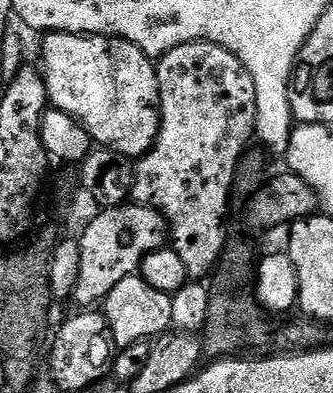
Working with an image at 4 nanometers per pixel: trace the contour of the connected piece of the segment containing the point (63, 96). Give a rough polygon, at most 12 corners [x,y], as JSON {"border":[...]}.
{"border":[[45,33],[49,103],[143,158],[156,62],[125,38]]}

